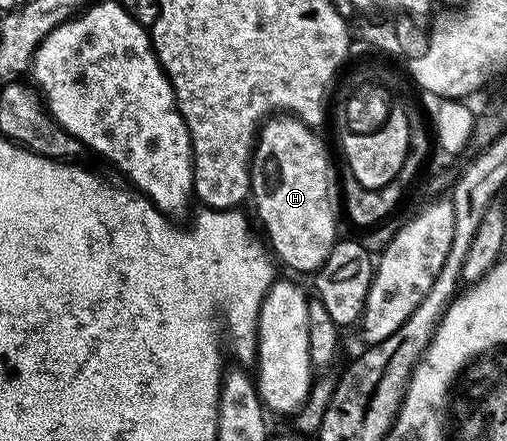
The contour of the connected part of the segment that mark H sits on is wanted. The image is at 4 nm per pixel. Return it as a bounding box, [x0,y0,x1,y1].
[251,115,342,274]

